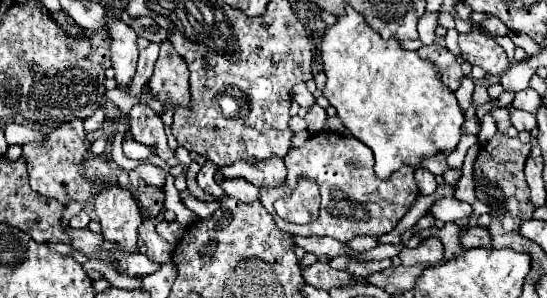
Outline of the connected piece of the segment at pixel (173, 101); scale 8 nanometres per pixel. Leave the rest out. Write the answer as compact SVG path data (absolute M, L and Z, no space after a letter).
M169 41L161 43L161 53L155 63L153 77L149 79L149 89L165 109L187 107L191 101L187 63Z

